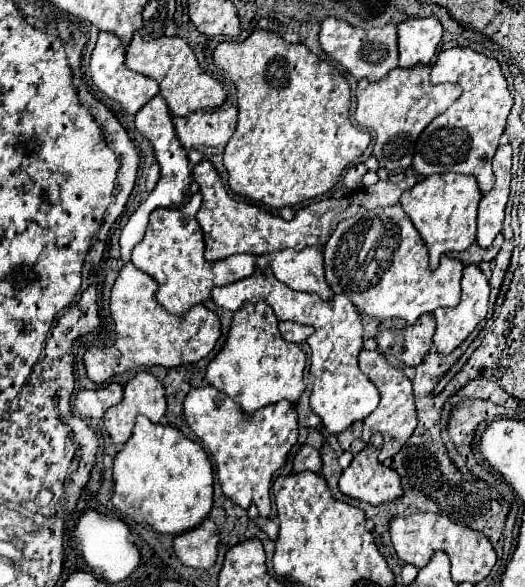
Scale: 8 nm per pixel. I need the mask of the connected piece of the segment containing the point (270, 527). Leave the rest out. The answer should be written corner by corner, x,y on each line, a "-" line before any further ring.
255,504
249,508
249,518
271,538
271,540
277,540
277,522
275,520
269,520
269,518
261,518

